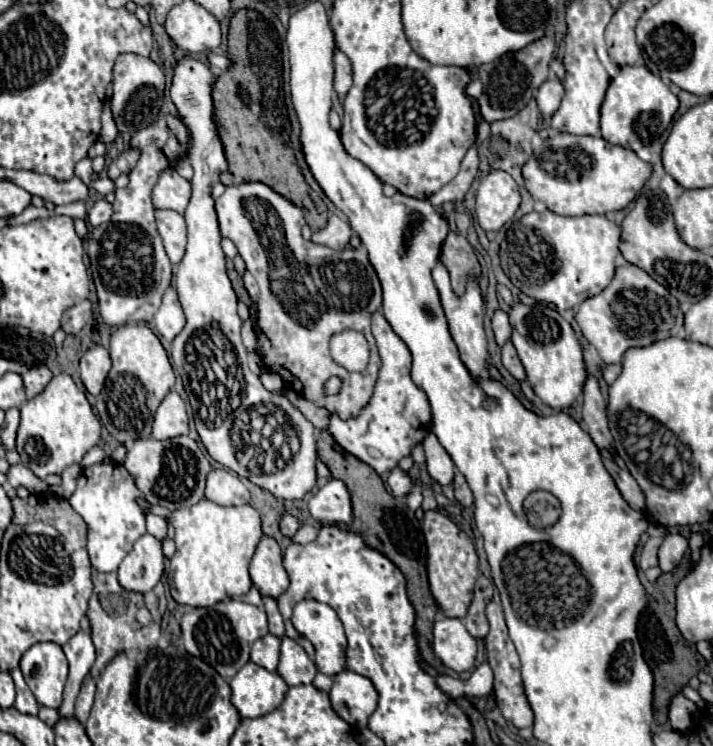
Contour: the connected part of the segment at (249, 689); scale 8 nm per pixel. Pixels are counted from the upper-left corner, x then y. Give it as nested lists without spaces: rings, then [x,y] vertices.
[[[248,661],[230,681],[232,703],[242,717],[262,717],[274,711],[286,691],[286,681],[272,671]]]

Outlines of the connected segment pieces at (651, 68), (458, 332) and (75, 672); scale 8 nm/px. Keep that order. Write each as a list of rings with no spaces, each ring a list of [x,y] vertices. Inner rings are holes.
[[[604,29],[604,35],[596,41],[597,56],[610,76],[606,99],[600,109],[600,127],[602,127],[602,137],[606,141],[614,145],[630,147],[641,159],[650,163],[654,153],[660,153],[660,161],[662,161],[662,146],[668,137],[668,133],[664,131],[668,129],[678,109],[678,97],[668,89],[668,85],[662,83],[658,75],[658,67],[650,61],[649,57],[643,58],[645,51],[641,46],[638,45],[638,47],[640,47],[640,59],[638,63],[634,63],[634,67],[630,67],[630,65],[616,65],[610,59],[608,43],[606,43],[606,29]],[[643,59],[646,64],[640,63]],[[644,139],[653,140],[646,143]]]
[[[438,261],[438,265],[432,271],[432,279],[438,287],[440,299],[442,299],[442,307],[448,319],[448,327],[450,327],[450,335],[454,339],[454,343],[458,345],[460,351],[460,359],[462,363],[468,367],[468,371],[478,377],[480,371],[486,367],[486,357],[488,357],[488,341],[486,341],[486,333],[484,333],[484,305],[482,305],[482,295],[480,295],[480,287],[478,281],[470,279],[466,285],[464,295],[456,295],[452,291],[450,285],[450,275],[448,269]]]
[[[84,621],[80,631],[64,645],[64,653],[66,653],[68,663],[70,663],[70,675],[68,675],[68,681],[66,681],[66,687],[64,687],[62,707],[58,711],[60,711],[62,717],[72,717],[74,701],[78,697],[78,689],[82,685],[82,679],[88,675],[88,671],[90,671],[90,667],[96,659],[88,621]]]

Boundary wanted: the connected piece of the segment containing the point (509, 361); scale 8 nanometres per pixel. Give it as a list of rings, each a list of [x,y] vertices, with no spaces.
[[[506,341],[506,343],[502,345],[502,363],[504,363],[504,367],[506,367],[518,381],[520,381],[520,379],[526,379],[524,367],[522,367],[518,355],[516,355],[516,349],[514,349],[512,341]]]

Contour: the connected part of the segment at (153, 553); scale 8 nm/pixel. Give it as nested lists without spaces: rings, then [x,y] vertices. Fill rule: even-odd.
[[[150,533],[142,535],[132,553],[118,567],[118,583],[126,591],[148,593],[164,573],[164,555],[162,541]]]

